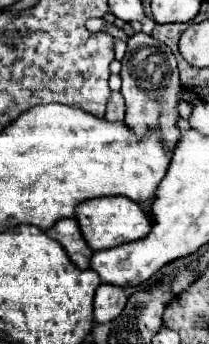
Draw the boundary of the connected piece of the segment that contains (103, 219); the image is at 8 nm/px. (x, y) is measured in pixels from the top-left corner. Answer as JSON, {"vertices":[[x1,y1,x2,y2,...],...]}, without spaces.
{"vertices":[[105,196,105,198,93,198,89,202,83,202,75,210,75,218,79,222,79,228,83,232,83,238,93,250,105,250,113,246,121,246,133,240,139,240,151,232,151,220,145,214,145,210,129,200,129,198,119,198,119,196]]}

